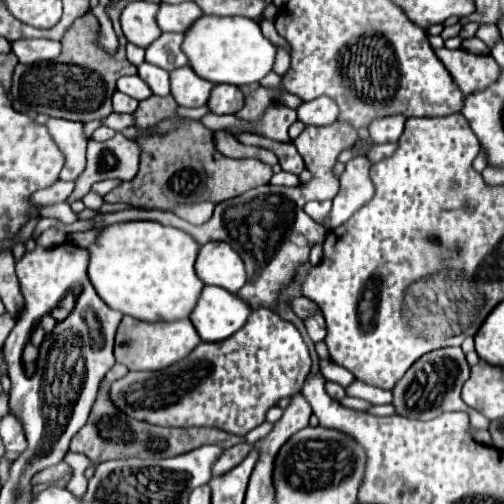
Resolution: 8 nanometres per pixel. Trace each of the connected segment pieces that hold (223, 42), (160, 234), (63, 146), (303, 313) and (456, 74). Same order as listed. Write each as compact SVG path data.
M200 16L186 32L182 42L182 52L188 58L190 68L210 80L212 84L252 84L260 82L274 64L276 48L260 32L258 22L242 16L222 18L222 16Z
M124 222L104 228L98 238L88 246L88 278L98 296L114 310L134 316L138 320L180 320L188 318L204 288L194 272L198 244L186 232L162 226L160 222Z
M50 118L50 122L46 126L48 126L54 142L66 156L66 166L60 172L60 180L76 182L76 178L86 168L86 136L82 130L82 122Z
M294 298L294 300L292 300L292 308L294 308L294 312L296 312L302 320L306 320L310 314L314 314L314 312L318 310L318 304L312 302L312 300L308 300L308 298Z
M438 48L434 52L440 58L440 62L448 68L464 96L474 94L478 90L486 90L500 76L500 66L494 62L490 54L472 54L464 48Z

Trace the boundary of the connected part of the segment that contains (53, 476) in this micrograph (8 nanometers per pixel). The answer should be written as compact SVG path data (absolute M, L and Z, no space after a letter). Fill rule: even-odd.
M60 462L58 466L52 466L52 468L46 468L46 470L38 472L38 474L32 478L32 482L34 482L34 484L40 484L40 482L56 482L56 480L60 480L64 474L70 474L70 472L72 472L70 466L68 466L66 462Z

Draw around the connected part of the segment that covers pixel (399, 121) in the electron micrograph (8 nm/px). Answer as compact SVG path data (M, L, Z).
M392 114L384 118L376 118L370 122L370 136L374 142L398 142L404 132L406 118L402 114Z

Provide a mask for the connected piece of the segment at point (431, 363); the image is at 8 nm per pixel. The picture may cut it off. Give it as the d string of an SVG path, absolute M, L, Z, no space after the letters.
M438 348L414 362L410 370L396 382L392 390L392 406L396 408L396 414L410 416L416 420L432 420L444 412L452 410L466 410L468 406L460 398L462 384L466 382L470 374L470 366L466 362L466 356L462 348Z

